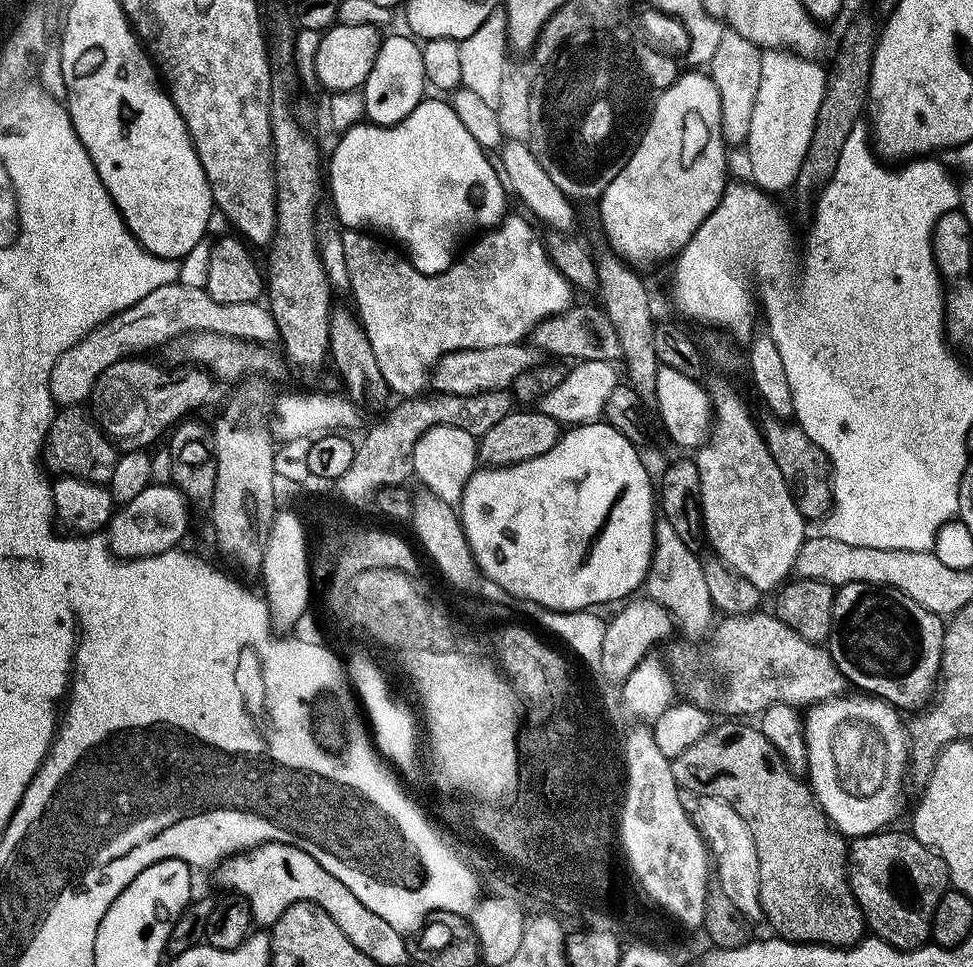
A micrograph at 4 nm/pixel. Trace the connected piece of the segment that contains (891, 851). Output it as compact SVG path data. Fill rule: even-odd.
M881 830L871 836L857 836L851 841L848 850L848 884L852 887L856 906L862 910L867 931L893 948L911 950L929 943L934 910L942 894L949 891L950 881L942 858L931 848L922 846L922 842L918 842L911 831L888 831L892 830Z

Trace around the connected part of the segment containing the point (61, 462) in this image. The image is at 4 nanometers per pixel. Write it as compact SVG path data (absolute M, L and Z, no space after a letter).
M64 406L52 418L42 453L42 464L49 473L77 476L107 486L114 474L117 455L116 445L105 436L104 431L96 423L93 413L87 407Z

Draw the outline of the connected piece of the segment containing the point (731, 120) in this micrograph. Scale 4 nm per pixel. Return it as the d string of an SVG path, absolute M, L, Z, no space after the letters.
M725 30L718 38L718 50L710 65L710 75L720 99L720 125L725 141L747 141L750 134L750 118L754 114L754 98L758 98L758 82L762 78L762 52L754 42L742 38L742 34Z

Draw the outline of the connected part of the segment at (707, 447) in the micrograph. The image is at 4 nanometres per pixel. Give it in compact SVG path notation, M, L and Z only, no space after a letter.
M708 384L706 389L711 396L714 419L707 441L700 445L695 453L697 456L694 456L700 479L698 508L702 513L702 532L708 535L712 543L711 551L730 571L752 582L763 594L768 594L779 589L789 579L796 555L806 539L806 521L794 502L782 470L774 458L770 458L770 450L760 432L757 417L752 417L747 402L736 393L735 386Z

